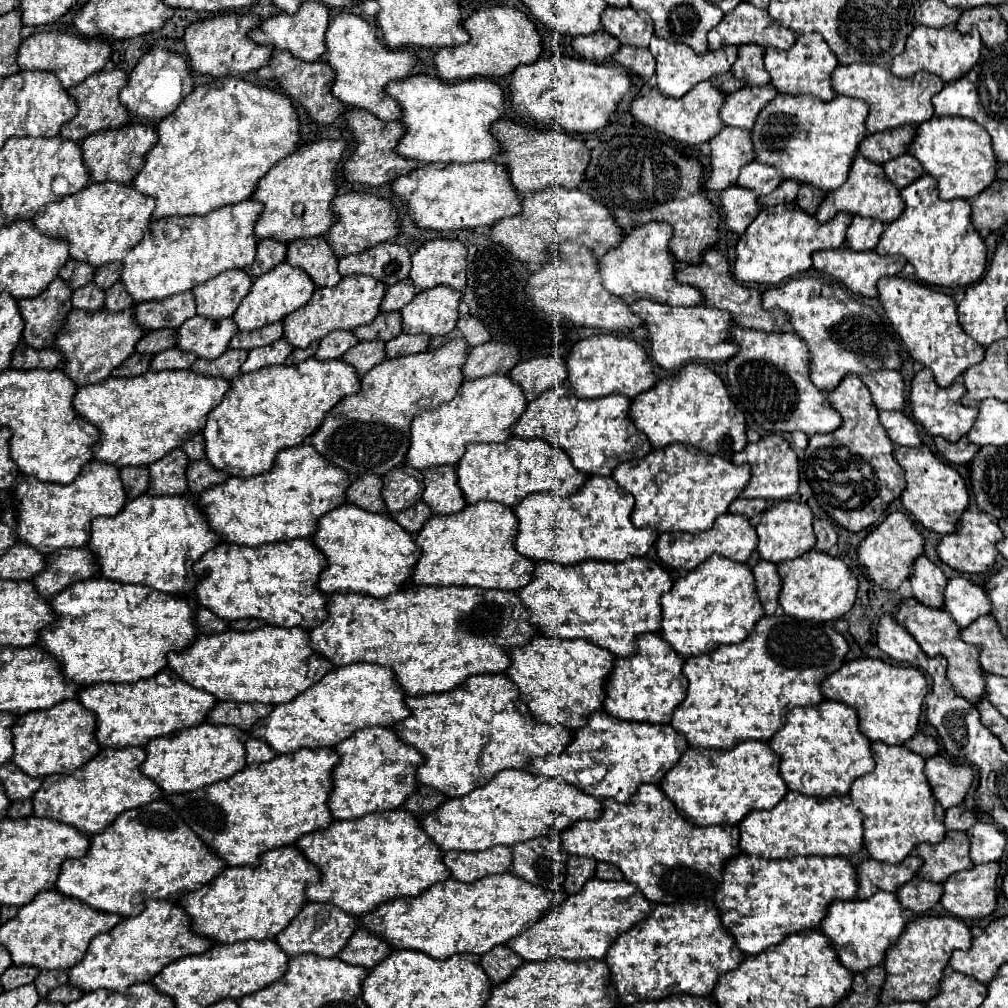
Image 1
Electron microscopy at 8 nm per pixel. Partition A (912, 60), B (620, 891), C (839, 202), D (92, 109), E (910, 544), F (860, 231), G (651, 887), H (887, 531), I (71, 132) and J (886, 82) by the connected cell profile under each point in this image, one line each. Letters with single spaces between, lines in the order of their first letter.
A
B
C
D I
E H
F
G
J

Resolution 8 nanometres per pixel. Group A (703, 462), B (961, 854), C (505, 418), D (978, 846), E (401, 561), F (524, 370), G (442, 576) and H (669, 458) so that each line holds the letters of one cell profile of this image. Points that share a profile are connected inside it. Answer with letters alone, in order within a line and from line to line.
A H
B
C
D
E
F
G

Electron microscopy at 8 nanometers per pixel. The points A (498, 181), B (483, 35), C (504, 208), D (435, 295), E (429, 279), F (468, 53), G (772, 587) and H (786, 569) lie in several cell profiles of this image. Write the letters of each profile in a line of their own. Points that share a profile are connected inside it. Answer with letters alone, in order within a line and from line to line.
A C
B F
D
E
G
H

